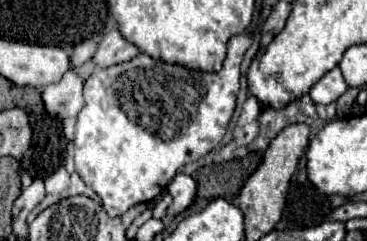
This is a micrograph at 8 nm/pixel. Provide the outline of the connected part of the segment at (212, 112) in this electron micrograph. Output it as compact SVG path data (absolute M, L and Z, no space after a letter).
M256 30L232 36L228 40L226 60L218 72L200 72L180 64L168 64L148 54L138 54L130 62L96 70L84 84L86 106L76 122L76 172L102 200L108 216L122 216L136 204L152 202L178 170L214 150L224 138L228 124L236 110L236 96L240 88L240 62L250 48Z

